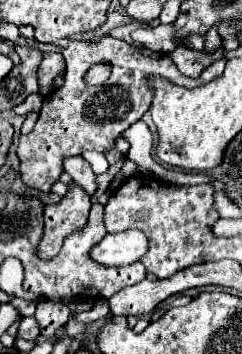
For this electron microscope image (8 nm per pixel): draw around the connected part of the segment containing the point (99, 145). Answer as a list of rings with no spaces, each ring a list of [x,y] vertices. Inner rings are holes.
[[[102,36],[98,42],[72,40],[62,50],[62,54],[66,58],[64,84],[62,88],[58,88],[56,92],[50,92],[44,98],[40,118],[34,130],[22,136],[18,144],[21,179],[26,185],[34,186],[42,192],[50,192],[50,186],[58,180],[62,172],[62,158],[66,154],[78,156],[84,150],[98,150],[98,152],[110,150],[114,146],[114,140],[130,124],[134,124],[146,114],[152,102],[152,90],[146,86],[148,74],[160,74],[178,86],[194,88],[194,86],[202,86],[214,80],[216,76],[220,76],[226,66],[226,58],[220,58],[214,64],[210,64],[206,70],[202,70],[198,78],[188,78],[178,70],[170,54],[140,50],[114,36]],[[100,58],[110,62],[114,66],[114,72],[102,88],[90,88],[82,82],[82,78],[94,62],[100,62]],[[66,128],[72,128],[74,132],[66,132]]]

